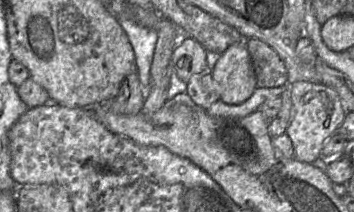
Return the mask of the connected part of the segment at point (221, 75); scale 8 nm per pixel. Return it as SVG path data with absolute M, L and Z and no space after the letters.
M246 42L228 47L210 72L219 100L229 105L242 104L254 93L257 82Z

